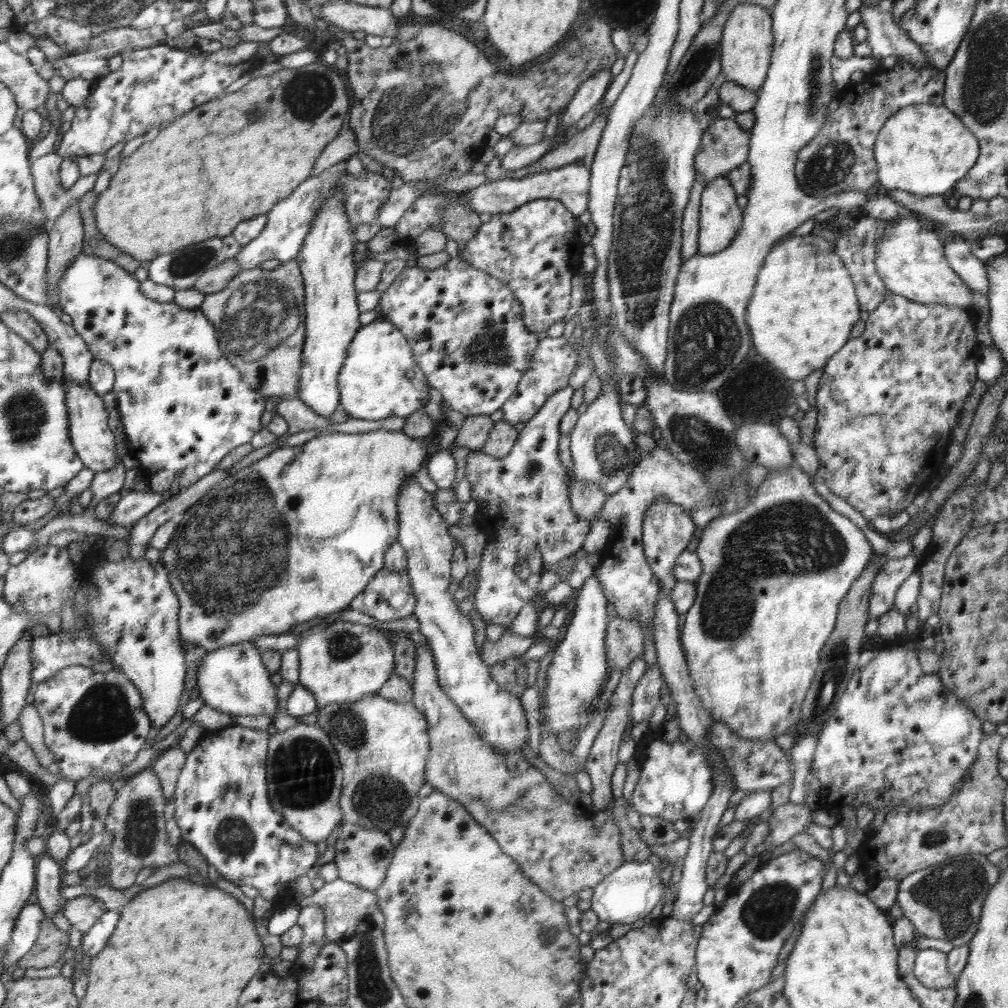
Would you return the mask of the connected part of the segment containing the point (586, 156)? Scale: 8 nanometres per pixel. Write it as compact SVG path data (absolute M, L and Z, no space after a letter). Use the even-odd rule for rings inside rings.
M612 106L606 107L606 111L602 115L600 114L601 109L598 109L598 115L584 130L580 132L574 131L563 143L560 142L536 162L515 170L511 173L512 177L514 179L526 178L536 173L546 172L574 163L579 159L586 162L586 166L590 166L611 108Z

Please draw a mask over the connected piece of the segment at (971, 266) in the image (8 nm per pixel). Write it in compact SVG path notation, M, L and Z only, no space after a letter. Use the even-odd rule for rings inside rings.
M948 242L944 257L952 270L978 294L989 294L989 278L985 264L971 254L968 242Z

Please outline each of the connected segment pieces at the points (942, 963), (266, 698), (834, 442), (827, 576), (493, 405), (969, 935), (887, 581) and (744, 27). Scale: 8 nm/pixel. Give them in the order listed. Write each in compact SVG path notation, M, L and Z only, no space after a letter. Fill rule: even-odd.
M935 948L917 951L913 973L928 988L948 988L957 982L957 977L948 970L946 953Z
M251 641L207 651L206 655L199 659L199 662L197 662L198 683L196 686L199 688L200 698L204 700L206 706L231 716L260 716L266 714L271 719L280 711L281 706L284 706L284 702L276 698L276 688L270 682L270 674L266 672L265 664L262 664L263 661L260 660L260 654L252 646Z
M891 293L878 305L866 320L866 330L861 336L850 338L849 341L834 356L828 359L823 366L823 374L819 381L816 394L817 427L813 440L822 468L826 470L824 476L828 490L844 498L868 521L880 516L893 517L907 510L908 505L914 500L921 490L927 488L933 480L930 477L934 468L934 454L937 449L948 446L952 440L952 429L958 424L962 406L972 390L972 385L977 380L977 364L981 357L981 347L976 341L978 318L971 306L950 307L945 304L922 304L916 300L908 300L905 296Z
M796 465L790 466L786 471L770 473L767 479L757 487L757 495L751 499L746 508L726 515L721 514L702 528L703 533L696 549L703 569L699 579L694 582L695 601L690 610L685 613L686 620L680 633L680 642L685 652L690 679L694 683L694 693L702 702L702 707L713 720L722 720L723 724L742 739L775 740L799 724L804 698L820 663L820 651L834 630L840 601L866 568L874 553L864 532L850 518L834 511L828 502L820 497L811 481L810 476Z
M460 256L434 270L416 265L406 267L381 294L379 303L382 317L398 326L408 343L414 344L414 356L426 368L425 376L430 376L430 384L440 391L441 398L452 410L465 417L498 410L516 393L518 380L532 366L538 336L525 325L521 301L498 277L474 268Z
M968 853L960 859L942 861L900 879L896 902L902 908L903 916L914 925L917 936L950 941L954 947L964 946L974 939L985 898L998 879L999 868L990 863L986 855Z
M909 555L900 559L886 560L871 584L871 595L868 603L869 618L877 619L886 611L895 608L895 594L898 587L917 570L922 555Z
M743 2L729 14L721 38L721 71L726 80L759 92L766 80L774 46L772 23L771 14L759 4Z

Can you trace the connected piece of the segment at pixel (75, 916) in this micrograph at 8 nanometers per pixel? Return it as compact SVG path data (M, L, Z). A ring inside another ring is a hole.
M81 895L67 900L63 905L63 913L72 927L86 934L93 924L107 911L106 905L99 898Z

